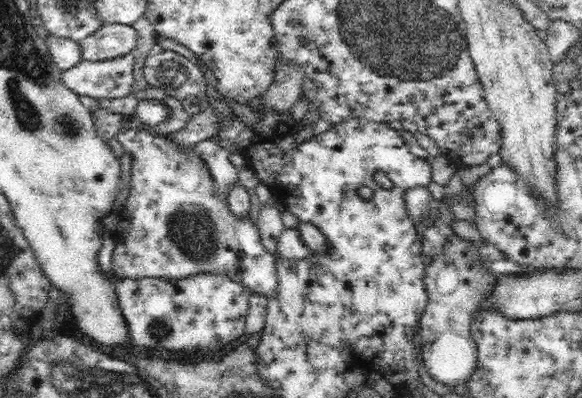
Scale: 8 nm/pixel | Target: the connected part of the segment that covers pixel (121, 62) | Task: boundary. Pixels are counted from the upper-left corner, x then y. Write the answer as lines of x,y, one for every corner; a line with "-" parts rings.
131,53
95,62
82,60
61,73
63,84
75,94
91,98
121,98
134,86

